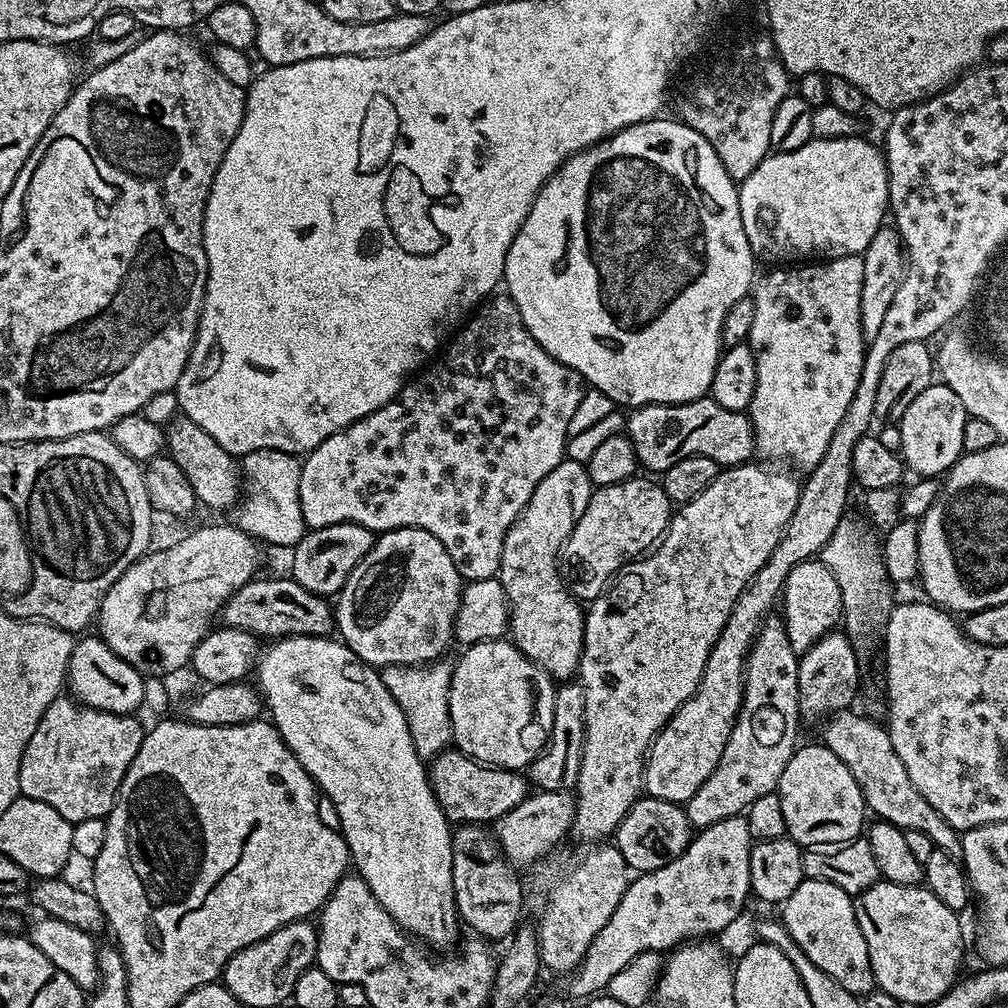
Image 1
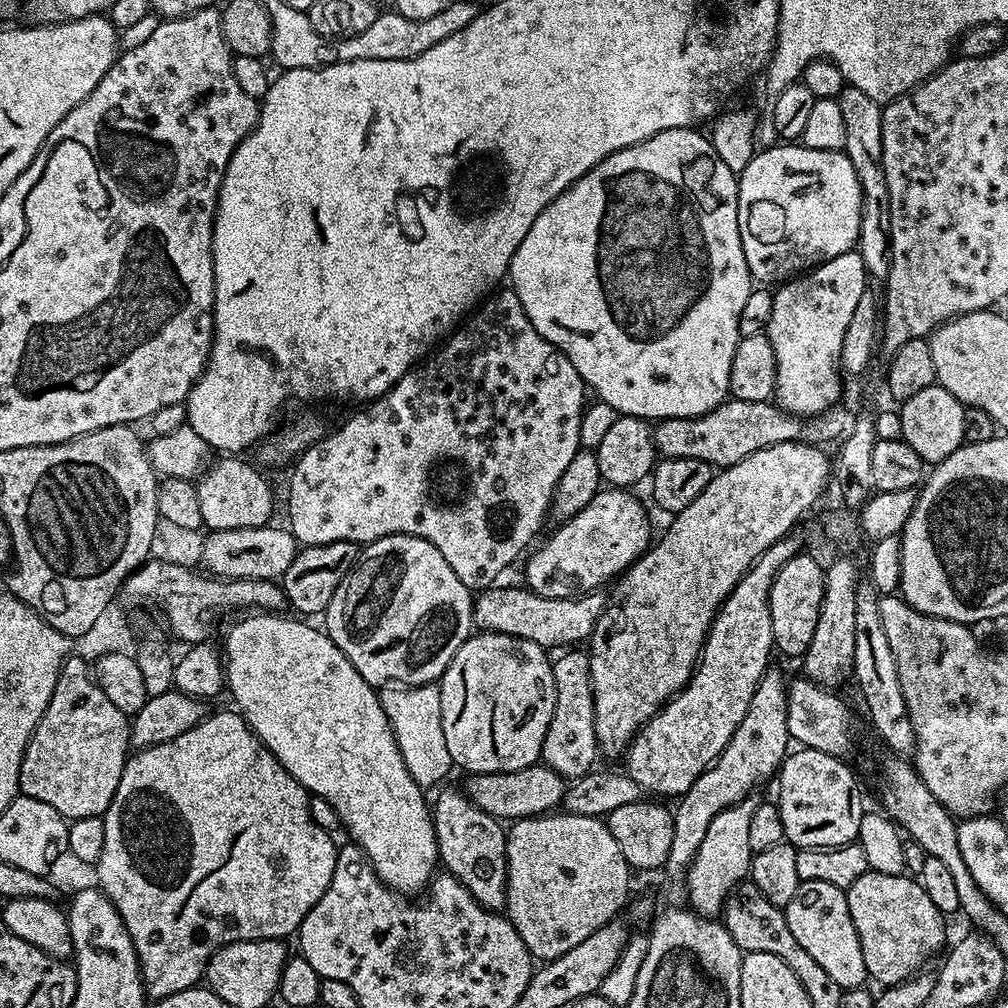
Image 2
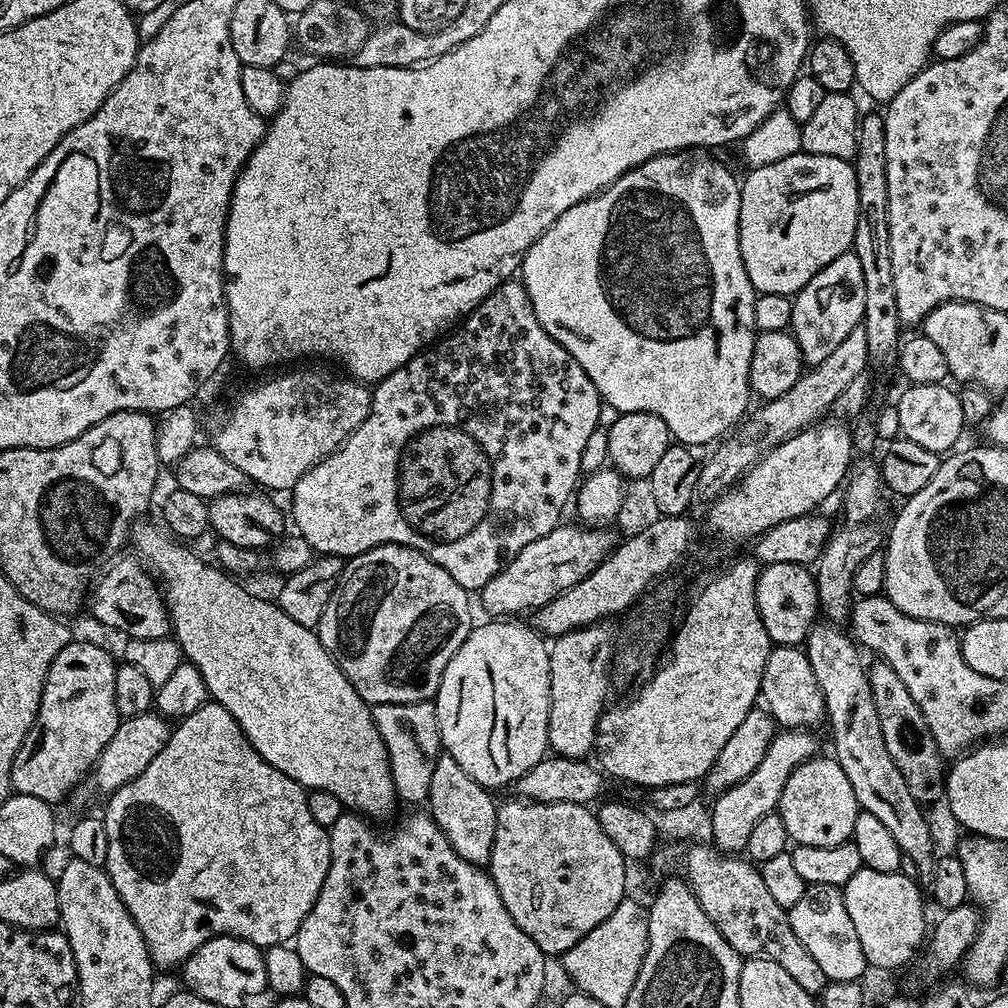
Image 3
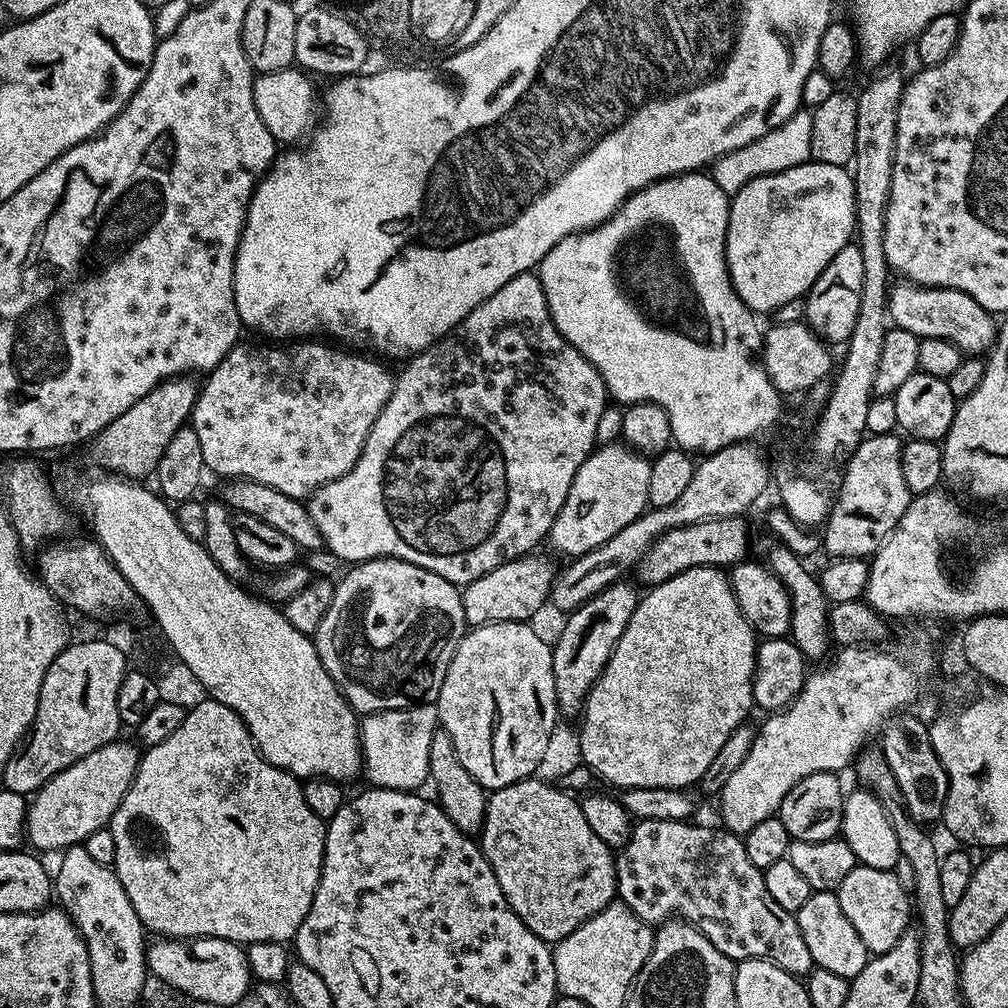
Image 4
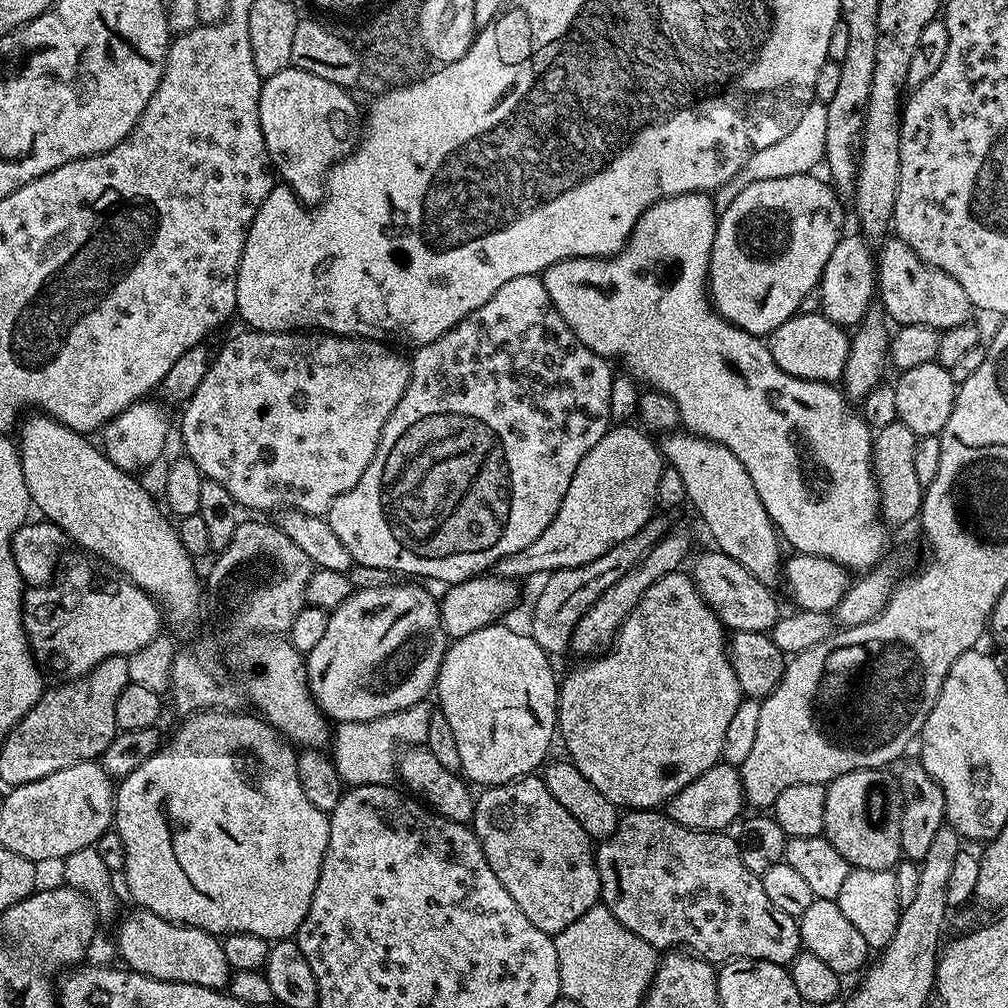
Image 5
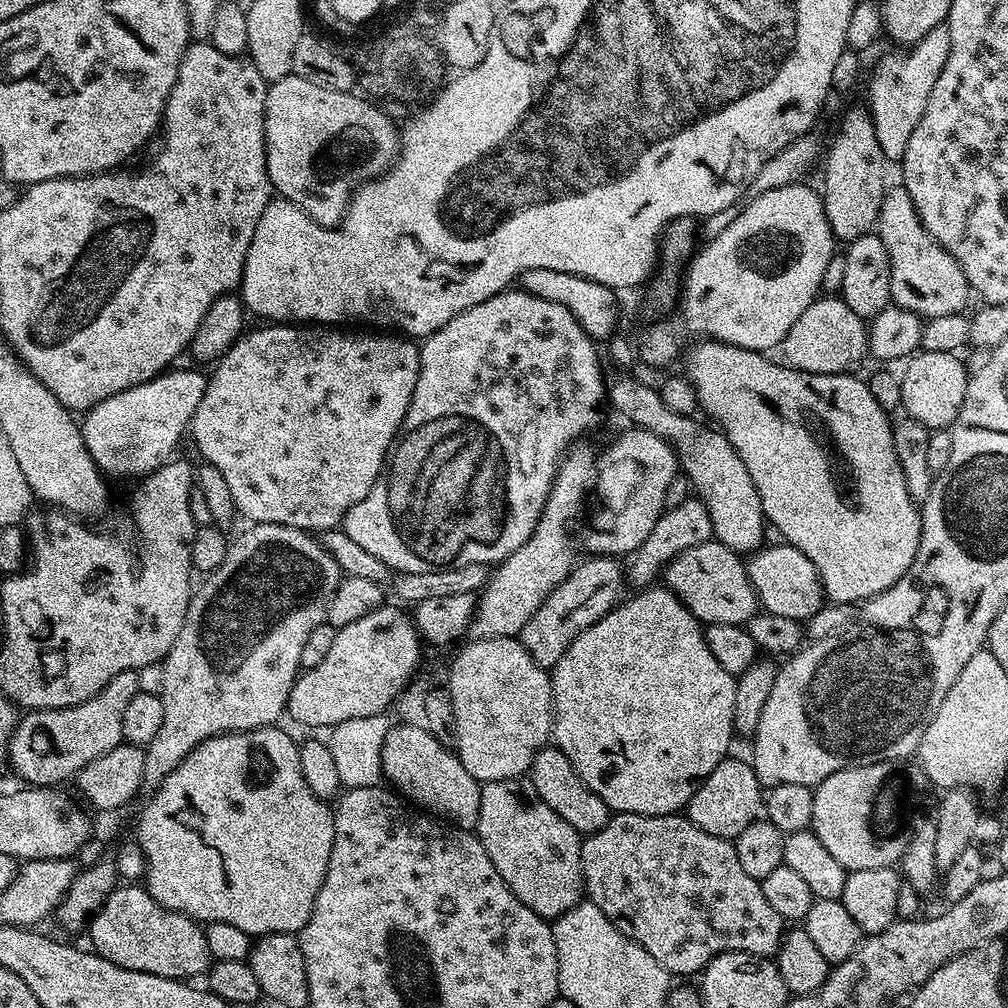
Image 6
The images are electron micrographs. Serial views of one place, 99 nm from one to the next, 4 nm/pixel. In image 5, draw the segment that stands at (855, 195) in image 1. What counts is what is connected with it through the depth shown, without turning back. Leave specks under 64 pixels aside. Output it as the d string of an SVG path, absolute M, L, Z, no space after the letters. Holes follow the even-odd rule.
M802 173L794 174L793 177L772 178L769 181L754 182L744 186L734 202L727 207L726 212L718 216L716 222L716 233L714 234L714 246L710 254L710 266L708 267L708 295L713 308L725 316L734 326L746 330L750 334L761 338L767 337L775 328L782 326L791 316L799 313L802 306L802 298L810 294L810 290L818 287L822 274L826 270L826 262L830 262L830 254L834 254L834 246L838 246L844 228L844 208L841 197L827 179L819 180L816 174Z

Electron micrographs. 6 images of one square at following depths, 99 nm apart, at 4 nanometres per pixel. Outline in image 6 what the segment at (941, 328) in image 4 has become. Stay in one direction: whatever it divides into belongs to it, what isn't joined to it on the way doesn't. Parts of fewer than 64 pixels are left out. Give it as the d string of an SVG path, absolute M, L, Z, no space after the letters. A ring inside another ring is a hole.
M889 187L885 191L874 228L882 238L882 246L886 248L886 258L890 262L890 300L895 307L910 310L914 315L928 320L965 311L964 307L968 304L968 296L970 297L966 274L962 274L962 266L958 266L958 262L954 262L954 258L950 258L950 254L946 254L946 250L942 250L928 236L914 210L914 202L910 202L910 196L904 187Z

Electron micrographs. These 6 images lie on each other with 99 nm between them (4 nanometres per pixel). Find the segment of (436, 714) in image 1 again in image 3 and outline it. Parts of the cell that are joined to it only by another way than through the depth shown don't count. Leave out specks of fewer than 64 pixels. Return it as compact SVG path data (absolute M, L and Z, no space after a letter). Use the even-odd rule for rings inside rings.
M423 700L413 704L374 704L372 717L382 734L386 754L390 758L390 774L394 778L397 797L412 806L420 806L430 794L430 777L434 775L436 759L442 754L435 703Z

